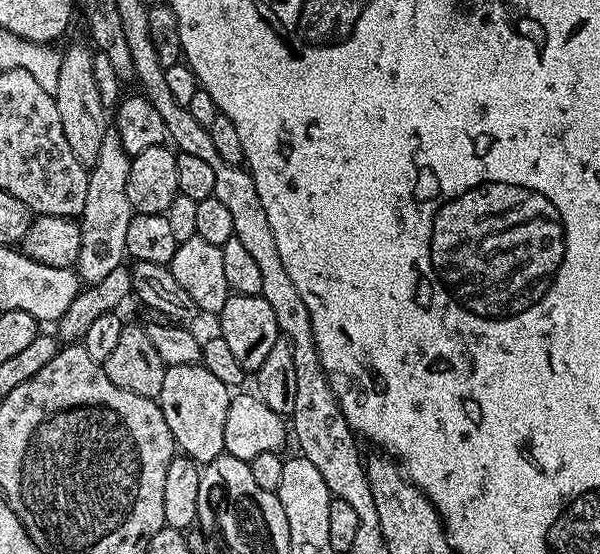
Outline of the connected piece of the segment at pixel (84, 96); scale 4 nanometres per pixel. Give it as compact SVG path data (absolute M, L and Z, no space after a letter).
M86 40L83 41L75 41L68 49L62 50L61 72L57 78L57 91L53 96L57 111L61 114L61 131L65 131L69 151L77 155L82 165L90 167L95 164L97 155L101 152L101 139L109 132L109 125L108 110L101 103L101 95L97 92L97 75L93 75L95 53L92 46Z

